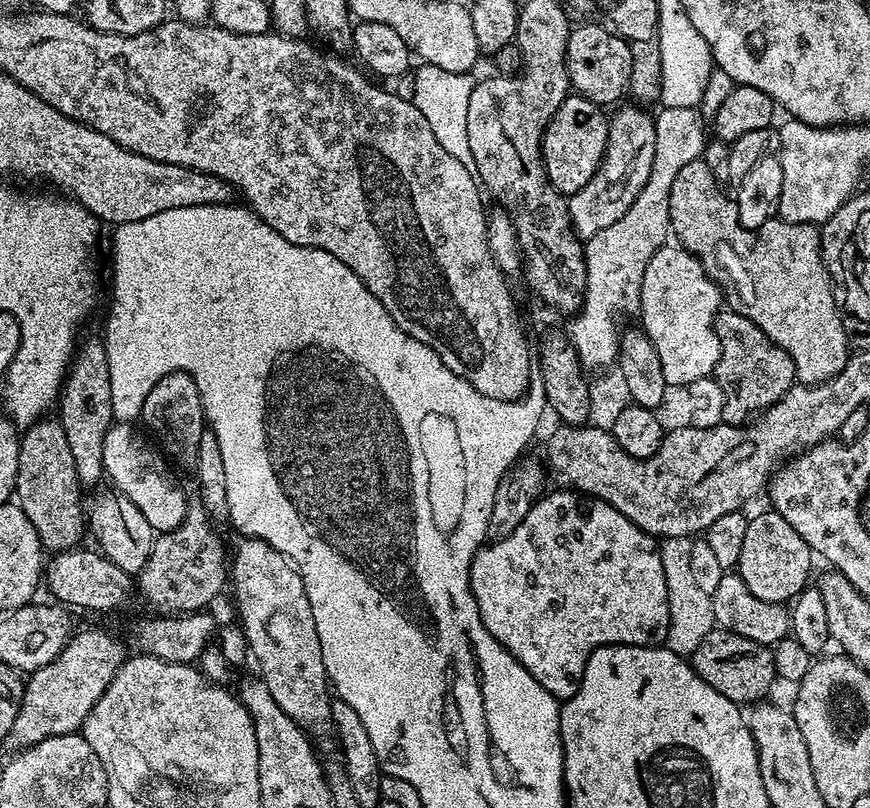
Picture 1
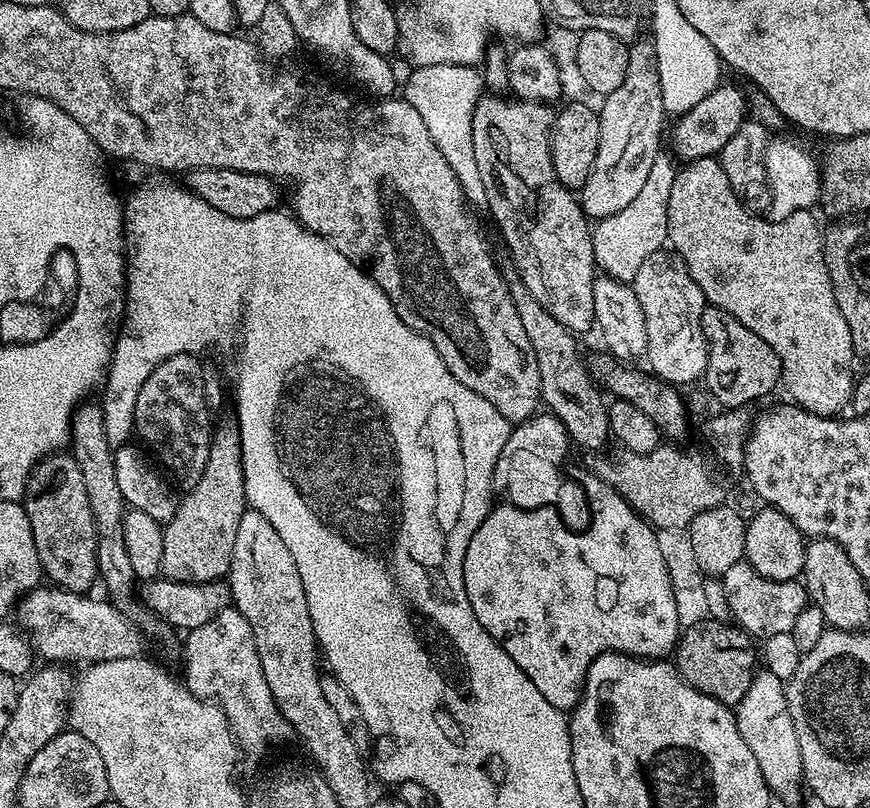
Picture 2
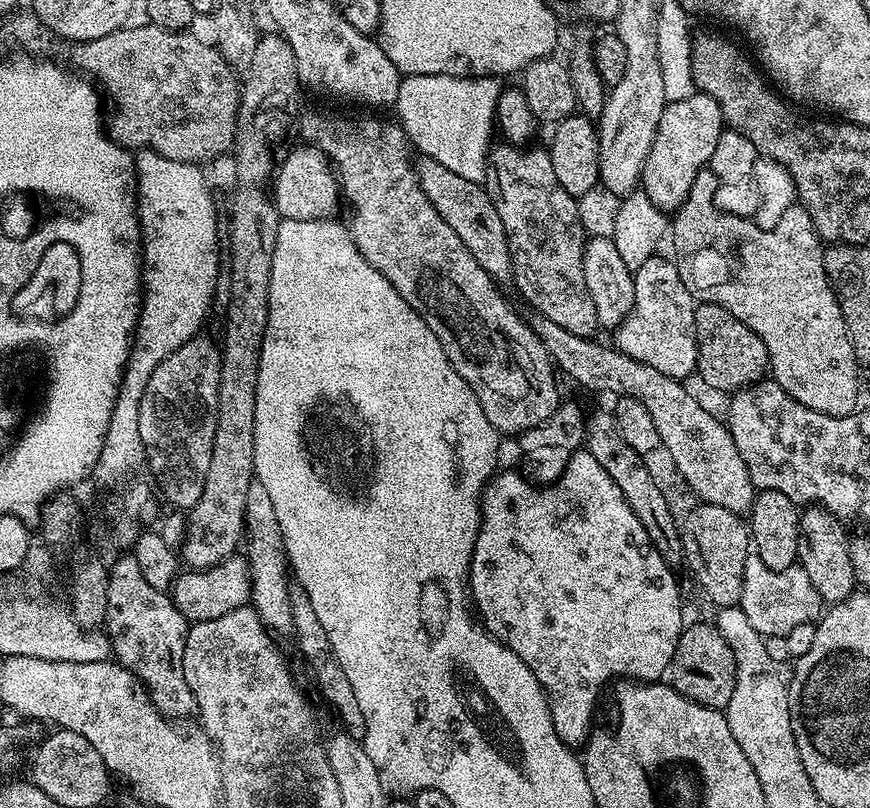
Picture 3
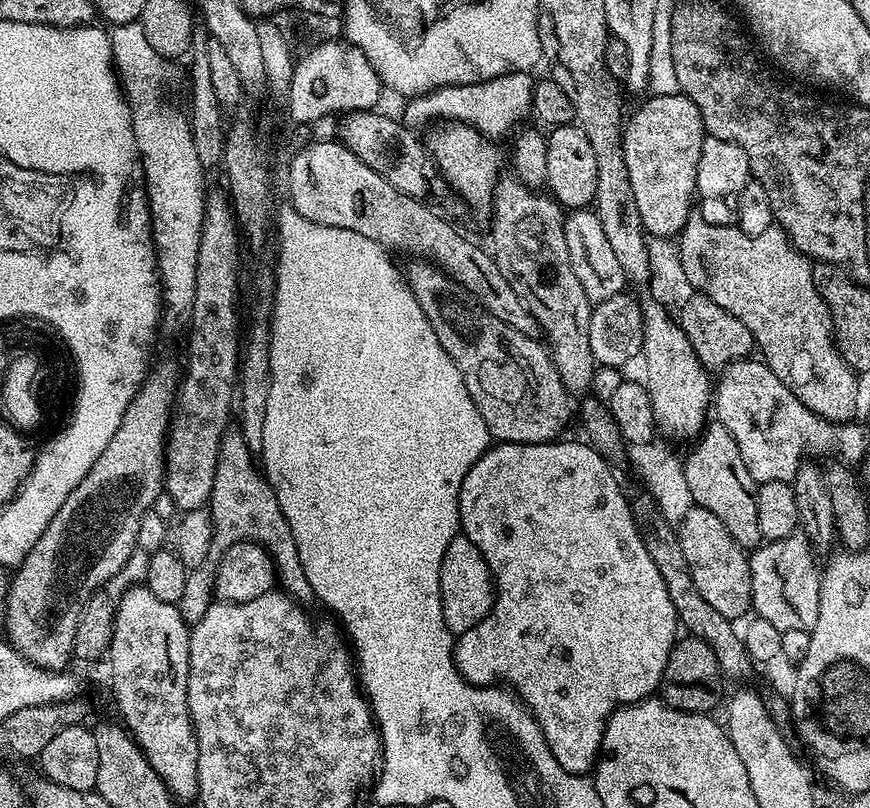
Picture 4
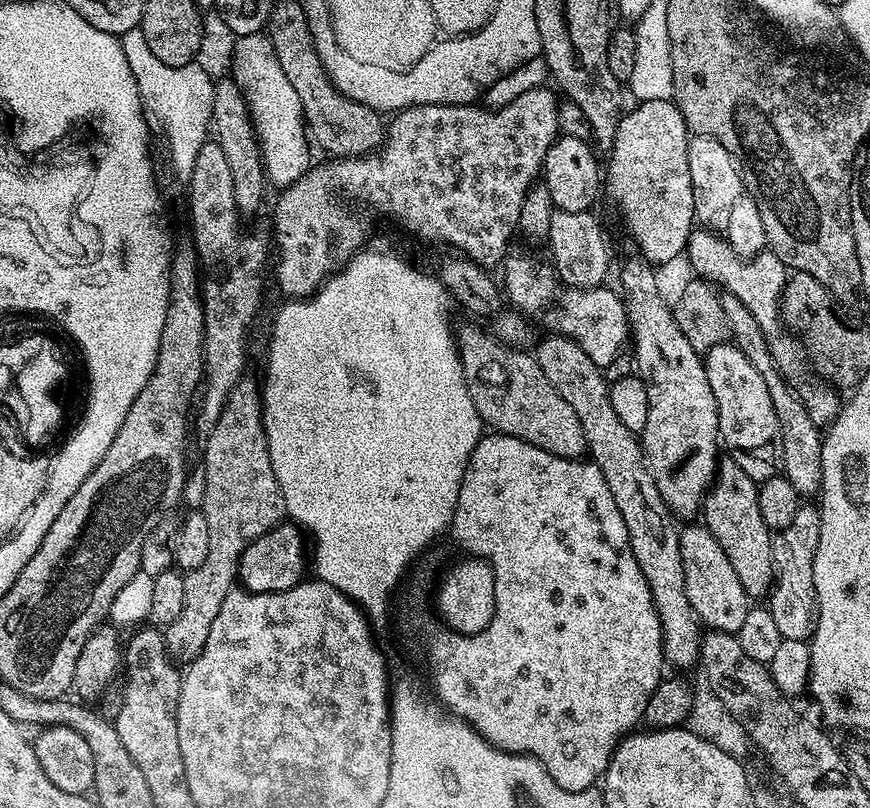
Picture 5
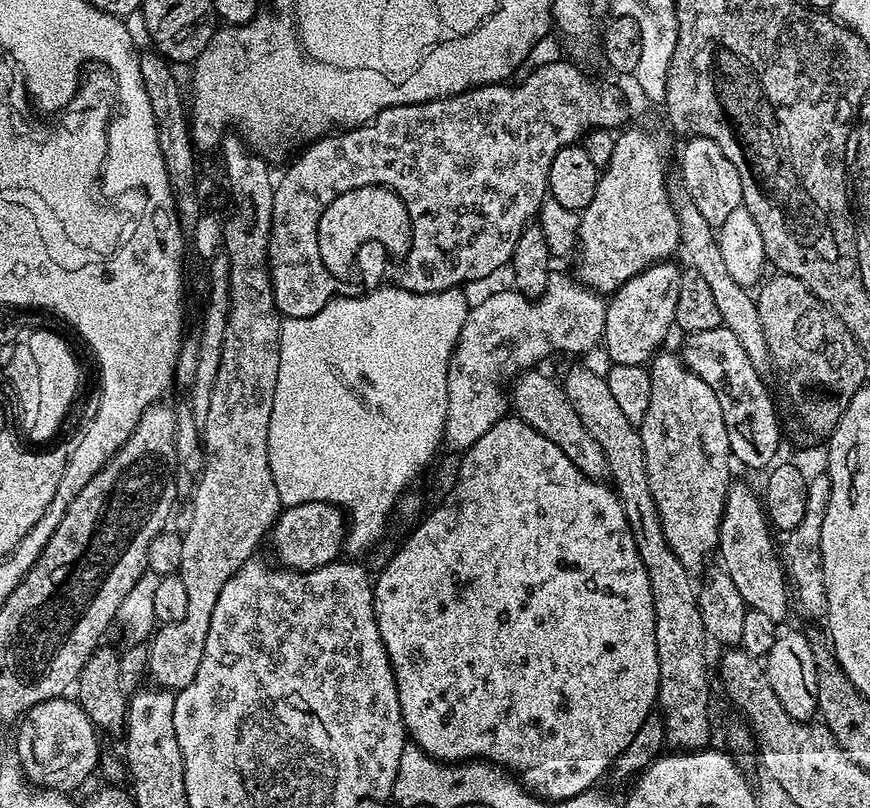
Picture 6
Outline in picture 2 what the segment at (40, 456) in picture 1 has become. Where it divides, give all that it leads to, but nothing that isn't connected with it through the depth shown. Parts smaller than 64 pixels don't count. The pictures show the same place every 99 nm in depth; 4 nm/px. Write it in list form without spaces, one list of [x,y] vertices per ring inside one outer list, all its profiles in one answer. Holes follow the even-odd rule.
[[[53,454],[44,457],[28,476],[28,484],[24,487],[22,503],[26,510],[26,518],[30,518],[30,530],[34,530],[34,546],[38,550],[38,562],[43,575],[48,576],[53,585],[66,592],[89,591],[88,587],[98,580],[96,563],[96,527],[94,514],[90,510],[90,498],[86,498],[86,485],[82,482],[82,470],[78,470],[78,462],[70,454]]]

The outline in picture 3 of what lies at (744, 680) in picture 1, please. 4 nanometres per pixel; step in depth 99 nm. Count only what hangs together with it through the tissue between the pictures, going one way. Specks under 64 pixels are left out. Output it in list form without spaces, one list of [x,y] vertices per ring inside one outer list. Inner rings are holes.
[[[689,623],[680,633],[678,646],[674,646],[674,658],[668,667],[666,680],[678,694],[707,708],[724,710],[734,691],[735,668],[734,652],[722,638],[715,623]]]

